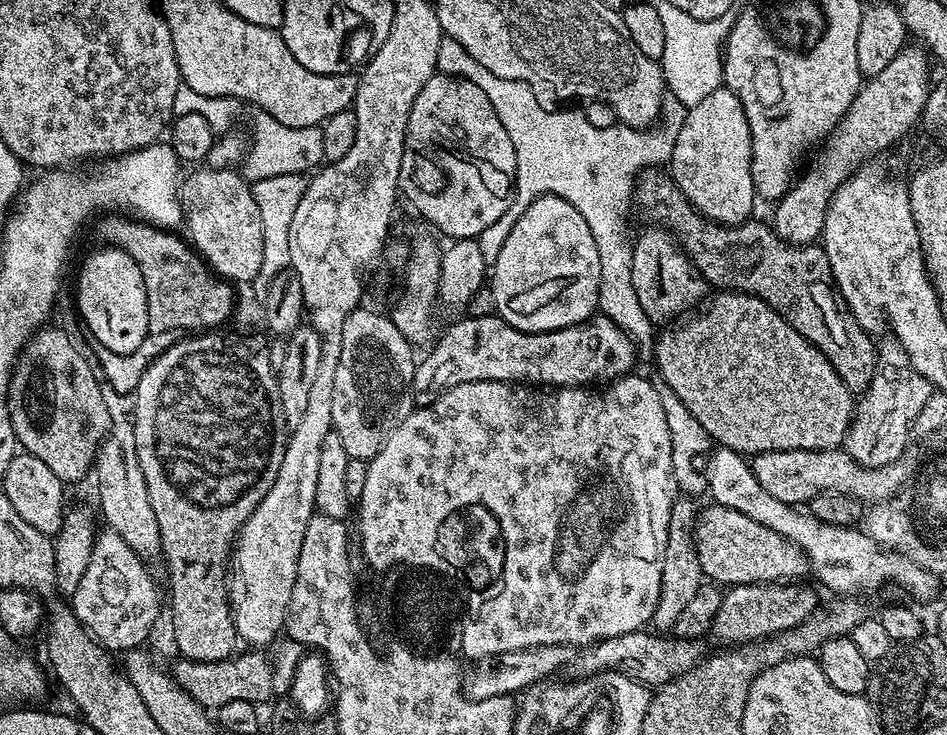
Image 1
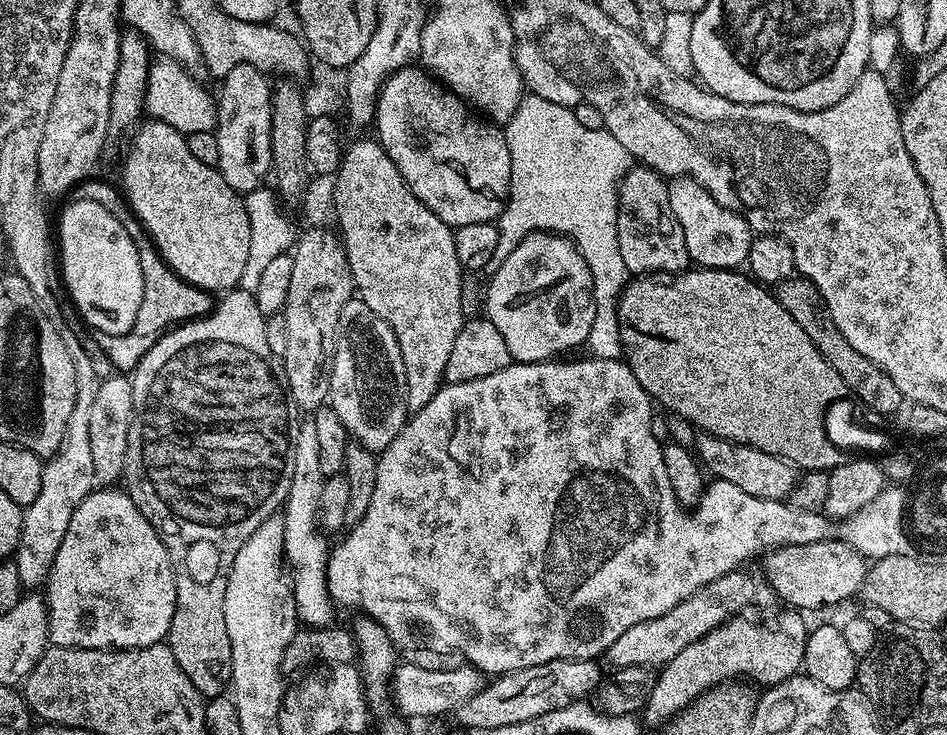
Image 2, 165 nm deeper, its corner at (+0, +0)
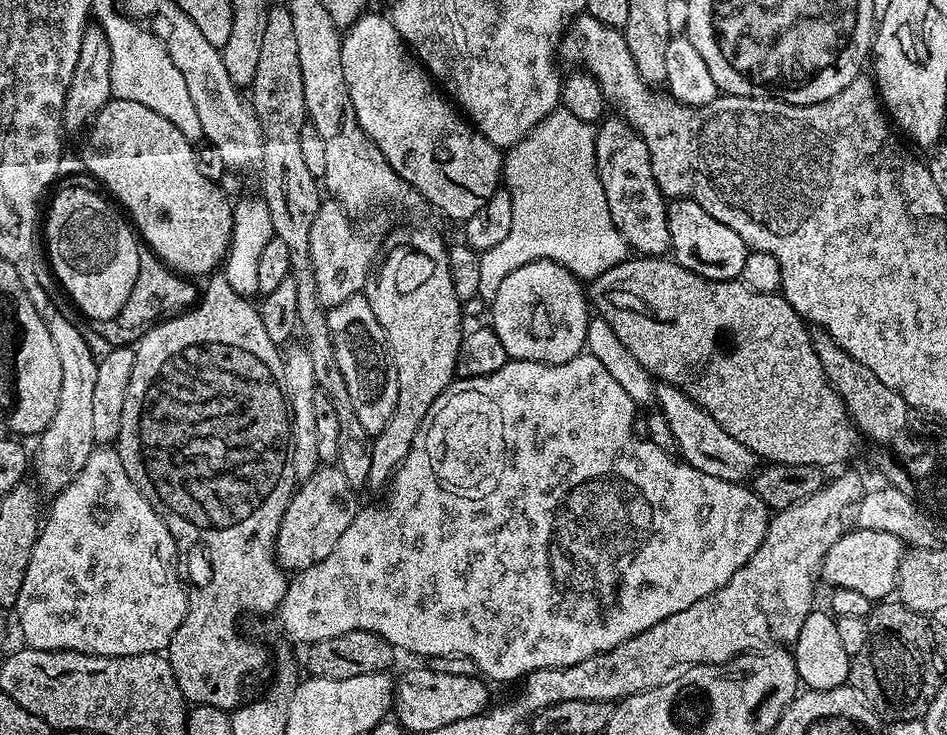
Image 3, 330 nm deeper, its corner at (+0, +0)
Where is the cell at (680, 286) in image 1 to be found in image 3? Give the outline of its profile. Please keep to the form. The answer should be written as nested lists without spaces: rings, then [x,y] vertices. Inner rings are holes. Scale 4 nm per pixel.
[[[623,118],[615,119],[605,119],[596,128],[596,169],[608,199],[610,218],[633,253],[663,257],[672,246],[668,204],[652,173],[650,150],[646,150],[644,139]]]

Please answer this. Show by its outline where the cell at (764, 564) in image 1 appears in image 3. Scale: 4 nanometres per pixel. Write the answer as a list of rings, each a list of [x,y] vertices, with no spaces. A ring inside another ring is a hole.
[[[859,527],[853,531],[845,531],[844,536],[838,538],[838,542],[834,542],[834,546],[830,546],[826,558],[820,563],[820,576],[823,583],[825,580],[826,583],[832,584],[833,589],[854,590],[858,594],[866,594],[866,598],[870,598],[873,602],[883,601],[885,598],[891,597],[888,596],[891,592],[897,591],[900,579],[900,562],[906,553],[906,545],[894,534],[880,533],[878,530]]]

